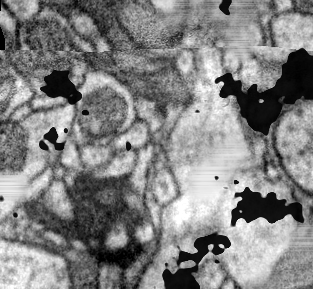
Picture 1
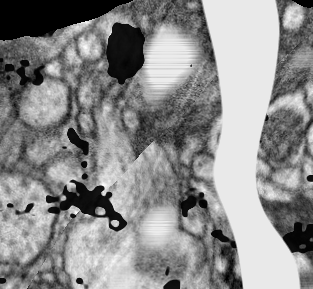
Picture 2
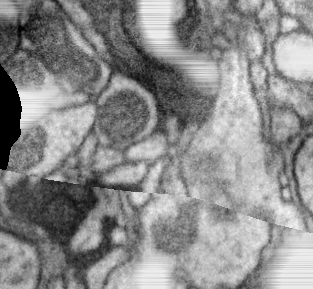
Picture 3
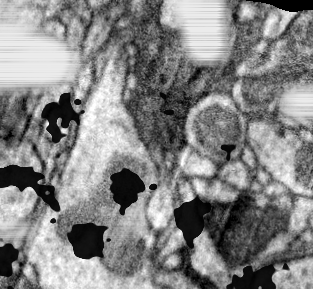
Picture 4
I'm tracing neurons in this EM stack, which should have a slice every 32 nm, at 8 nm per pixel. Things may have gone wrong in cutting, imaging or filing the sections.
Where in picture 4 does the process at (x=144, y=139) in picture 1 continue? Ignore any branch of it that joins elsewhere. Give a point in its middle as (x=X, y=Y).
(x=192, y=165)

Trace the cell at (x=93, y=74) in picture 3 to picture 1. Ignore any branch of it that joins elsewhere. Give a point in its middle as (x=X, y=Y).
(x=49, y=42)

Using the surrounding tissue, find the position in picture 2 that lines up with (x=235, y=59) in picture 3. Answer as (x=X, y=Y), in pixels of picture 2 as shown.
(x=104, y=105)

